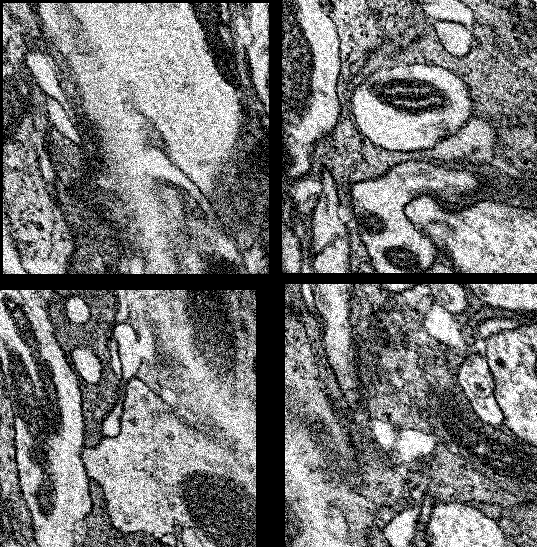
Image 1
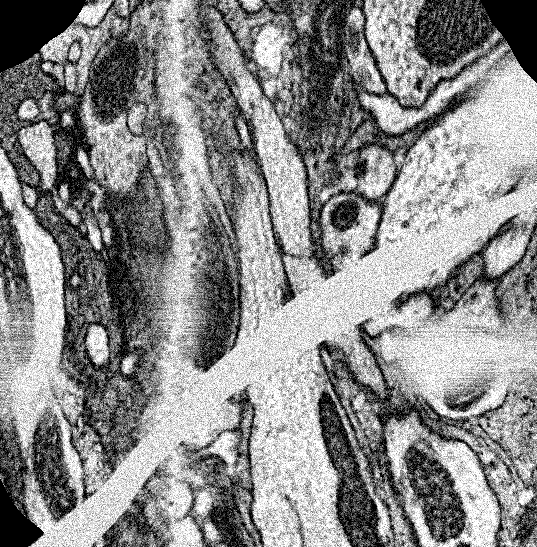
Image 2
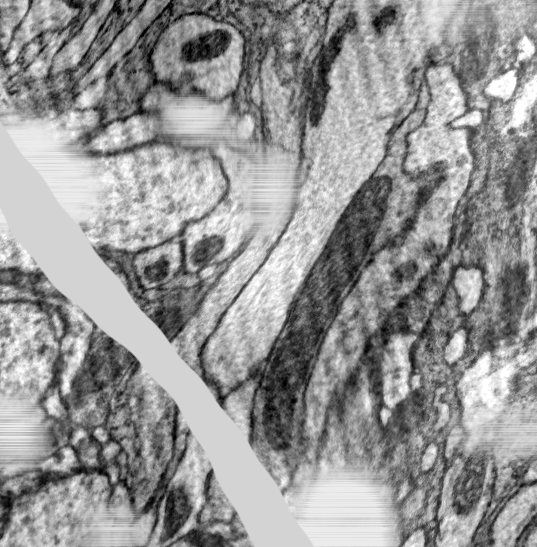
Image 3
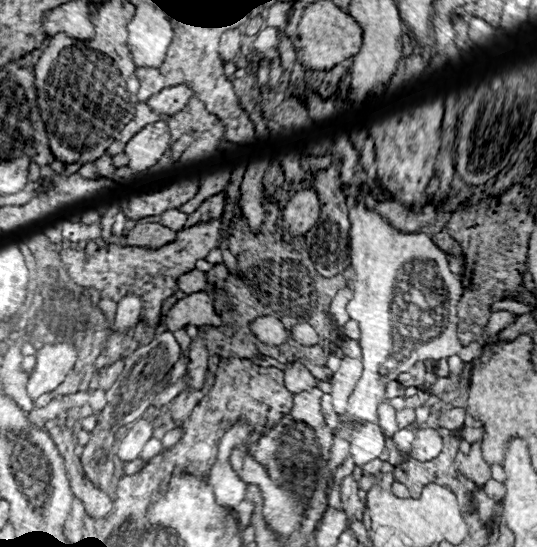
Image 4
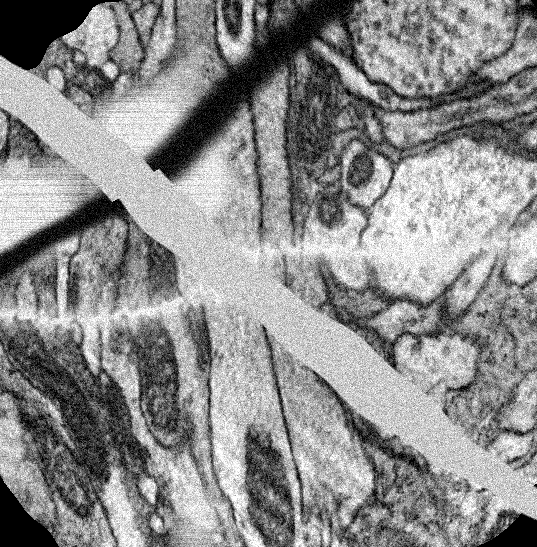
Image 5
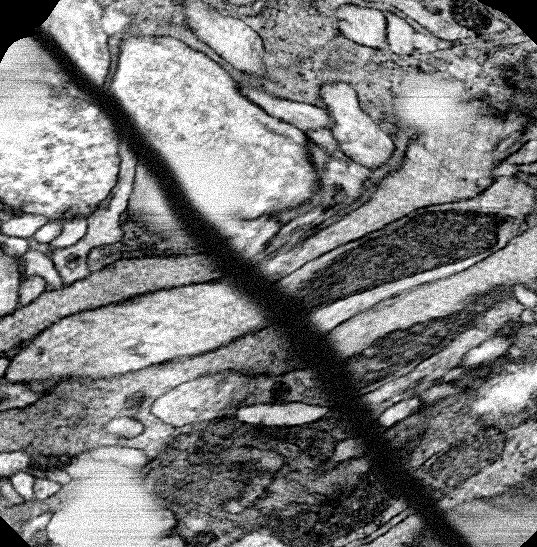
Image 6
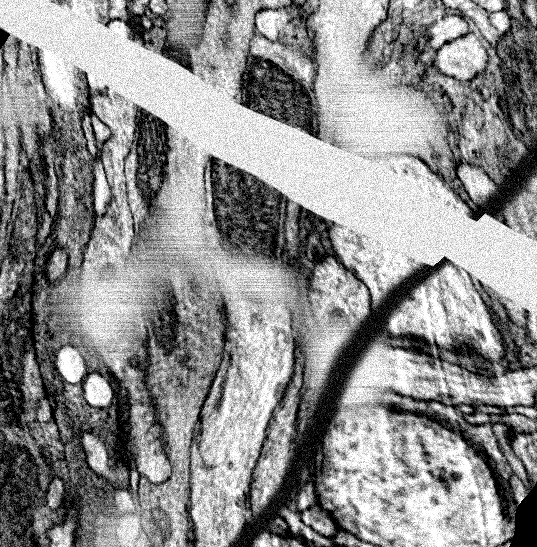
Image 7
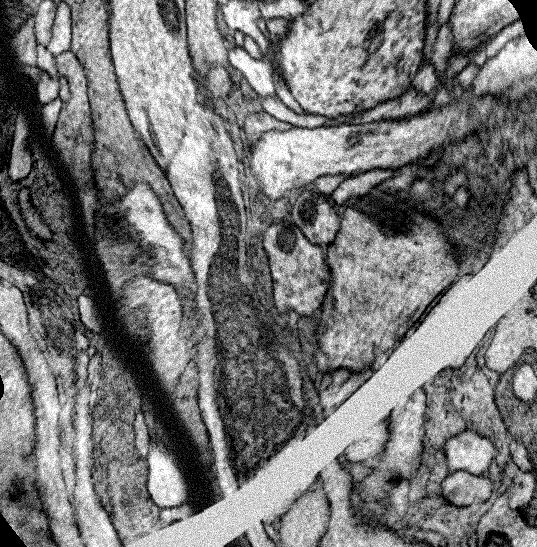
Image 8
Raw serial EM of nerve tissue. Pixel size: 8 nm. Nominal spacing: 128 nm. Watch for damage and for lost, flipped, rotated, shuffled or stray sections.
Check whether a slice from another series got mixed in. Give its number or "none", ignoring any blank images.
4

